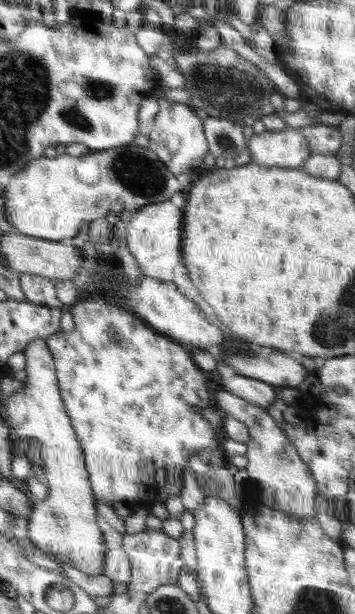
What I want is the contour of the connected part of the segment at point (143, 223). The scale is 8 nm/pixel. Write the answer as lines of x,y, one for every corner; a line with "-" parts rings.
165,201
159,204
150,204
134,212
134,216
122,229
126,239
126,246
136,260
144,276
157,278
161,281
175,279
174,268
180,264
183,256
182,233
184,220
182,210
176,208
172,202

